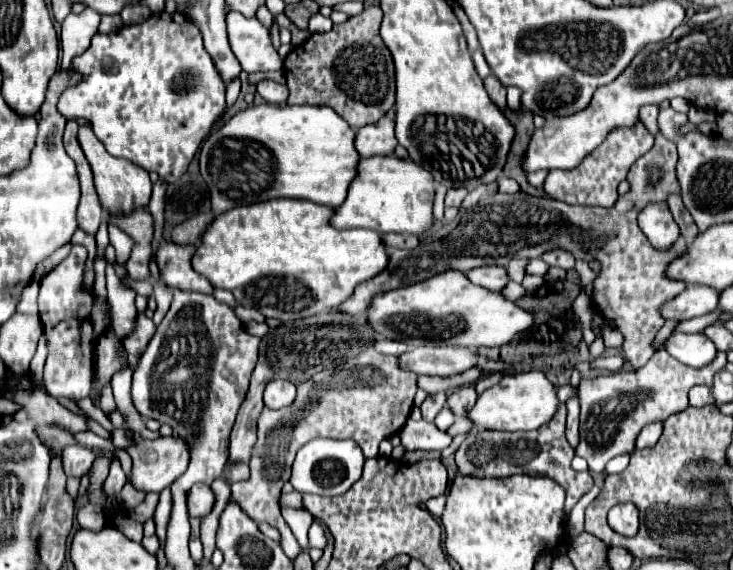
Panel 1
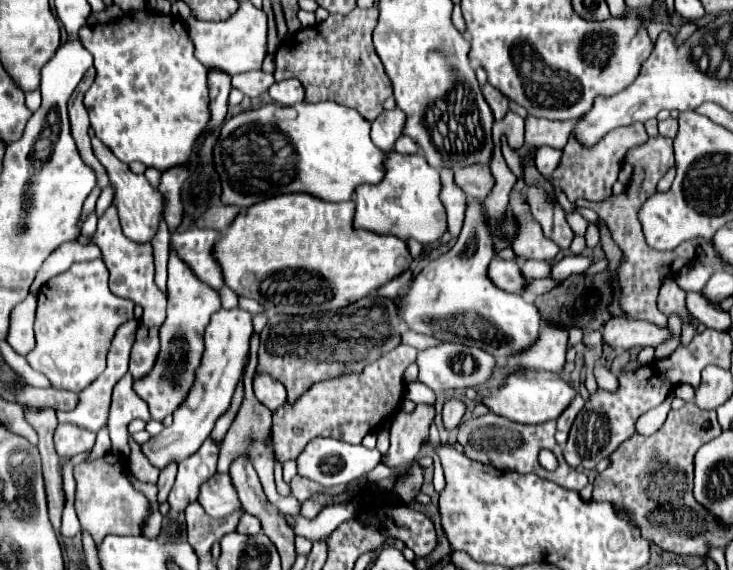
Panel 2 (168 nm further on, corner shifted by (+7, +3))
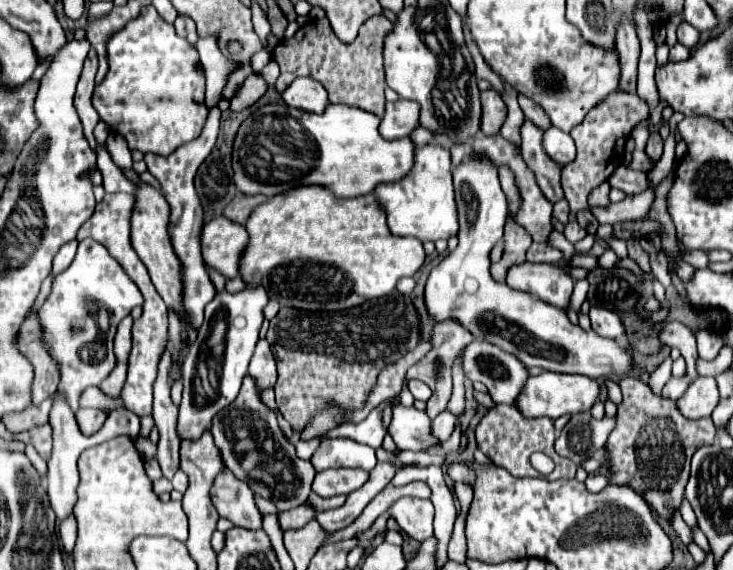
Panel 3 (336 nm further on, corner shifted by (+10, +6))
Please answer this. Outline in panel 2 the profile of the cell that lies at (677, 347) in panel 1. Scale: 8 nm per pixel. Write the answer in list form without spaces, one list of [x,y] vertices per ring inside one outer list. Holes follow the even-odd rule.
[[[612,317],[602,327],[604,343],[614,347],[616,351],[628,351],[636,347],[652,347],[666,343],[672,337],[672,331],[668,327],[658,327],[648,321],[636,321],[630,317]]]

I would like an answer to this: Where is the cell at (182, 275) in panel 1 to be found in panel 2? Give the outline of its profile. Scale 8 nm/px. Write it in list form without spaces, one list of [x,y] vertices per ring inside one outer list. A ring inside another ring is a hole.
[[[188,229],[170,237],[170,247],[178,253],[178,257],[202,283],[216,291],[224,285],[220,279],[220,267],[216,267],[216,261],[212,259],[212,243],[216,243],[218,237],[220,233],[208,229]]]

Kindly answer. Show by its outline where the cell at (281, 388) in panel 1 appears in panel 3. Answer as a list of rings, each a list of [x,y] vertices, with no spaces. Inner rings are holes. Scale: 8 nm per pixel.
[[[261,338],[255,346],[255,354],[249,364],[249,374],[257,380],[257,386],[261,390],[273,386],[277,382],[277,370],[275,370],[275,358],[269,348],[269,342]]]

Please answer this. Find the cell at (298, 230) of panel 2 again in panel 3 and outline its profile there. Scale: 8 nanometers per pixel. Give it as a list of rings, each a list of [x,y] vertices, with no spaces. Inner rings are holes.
[[[299,186],[257,206],[245,226],[251,242],[241,258],[241,278],[245,284],[263,284],[269,298],[279,300],[281,306],[301,310],[353,308],[367,300],[387,296],[395,290],[399,278],[413,276],[425,262],[423,242],[411,236],[393,236],[387,226],[387,214],[373,194],[335,198],[325,186]]]

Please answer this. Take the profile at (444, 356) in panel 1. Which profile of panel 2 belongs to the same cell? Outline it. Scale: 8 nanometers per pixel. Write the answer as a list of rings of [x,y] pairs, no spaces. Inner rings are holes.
[[[442,343],[424,351],[418,351],[418,381],[430,387],[434,393],[442,393],[444,389],[466,389],[484,383],[490,373],[496,369],[496,361],[486,351],[476,347],[464,347],[460,343]]]

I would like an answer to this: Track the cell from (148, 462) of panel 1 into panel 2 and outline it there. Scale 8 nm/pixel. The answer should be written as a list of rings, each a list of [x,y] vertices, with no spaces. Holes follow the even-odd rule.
[[[220,309],[216,315],[212,315],[204,333],[206,351],[202,355],[202,365],[196,371],[196,383],[188,399],[174,413],[174,423],[170,427],[166,427],[158,437],[152,437],[140,445],[142,453],[156,469],[162,471],[170,463],[180,463],[188,459],[192,453],[200,449],[204,439],[210,435],[214,423],[230,405],[232,393],[240,379],[242,365],[250,347],[250,335],[252,335],[252,315],[246,313],[244,309],[230,309],[230,311]]]

